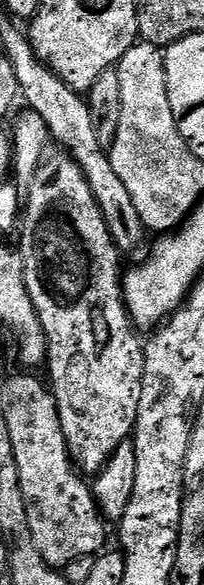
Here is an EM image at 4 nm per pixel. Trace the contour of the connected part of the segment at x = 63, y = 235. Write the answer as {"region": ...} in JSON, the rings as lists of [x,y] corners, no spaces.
{"region":[[[56,151],[53,157],[45,156],[43,161],[36,167],[36,174],[30,183],[28,196],[22,205],[22,228],[20,233],[20,245],[18,252],[22,259],[22,267],[26,275],[26,289],[34,307],[40,316],[42,329],[46,331],[46,343],[48,344],[48,360],[46,362],[47,380],[50,382],[52,393],[56,396],[56,406],[58,415],[62,423],[62,431],[66,435],[68,453],[79,472],[84,475],[95,475],[106,467],[110,455],[118,451],[118,447],[123,441],[129,440],[135,434],[136,420],[138,419],[138,403],[142,403],[142,375],[144,374],[144,345],[142,344],[141,334],[137,326],[133,325],[128,307],[124,303],[124,290],[122,288],[122,268],[120,260],[122,254],[112,242],[112,232],[108,230],[108,225],[104,221],[102,211],[92,194],[92,188],[86,183],[84,172],[78,167],[74,158],[65,155],[63,152]]]}

